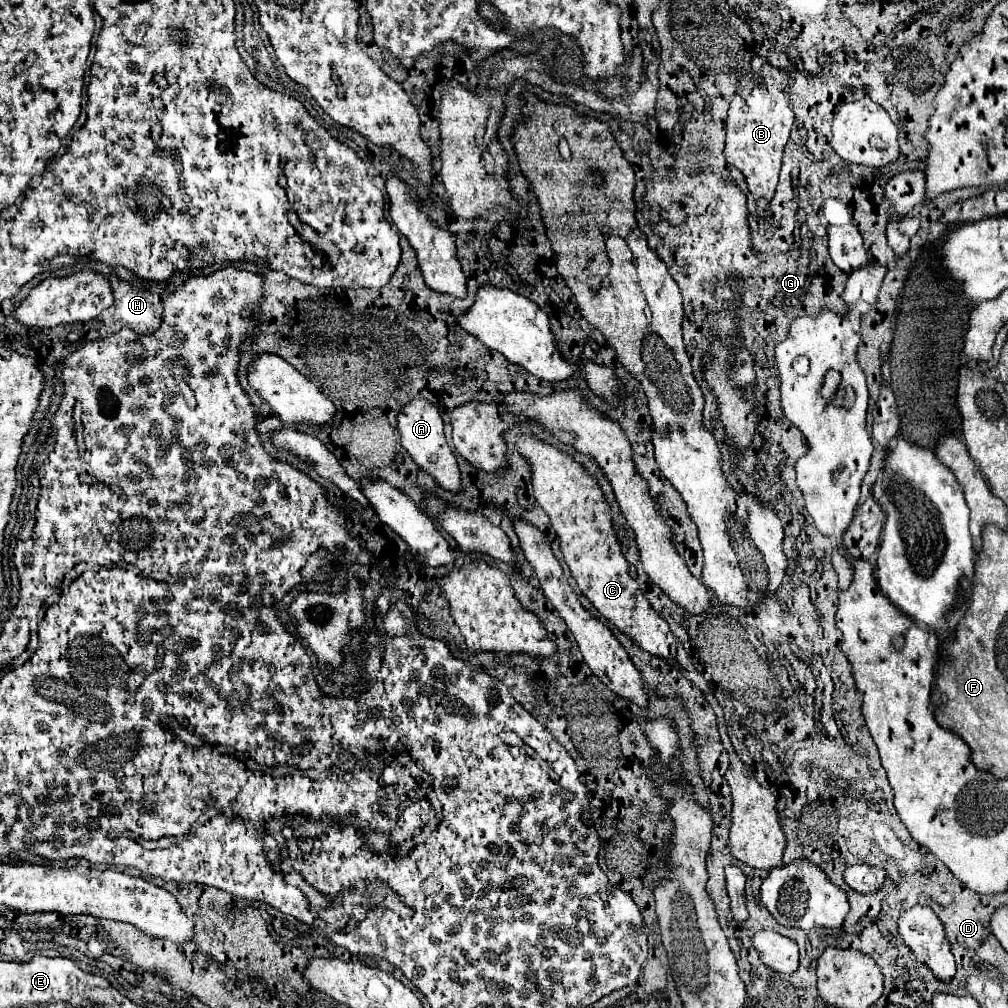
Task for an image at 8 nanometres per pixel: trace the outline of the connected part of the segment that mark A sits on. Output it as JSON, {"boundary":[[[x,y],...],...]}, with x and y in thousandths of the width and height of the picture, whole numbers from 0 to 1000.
{"boundary":[[[420,394],[410,396],[408,400],[404,400],[402,404],[396,406],[394,410],[394,426],[398,432],[398,441],[406,447],[406,451],[410,453],[410,457],[422,465],[426,471],[432,473],[432,477],[445,487],[455,487],[457,481],[457,473],[455,473],[455,463],[451,457],[449,447],[445,445],[443,438],[441,438],[441,430],[439,430],[439,416],[436,412],[434,402],[426,400]]]}

